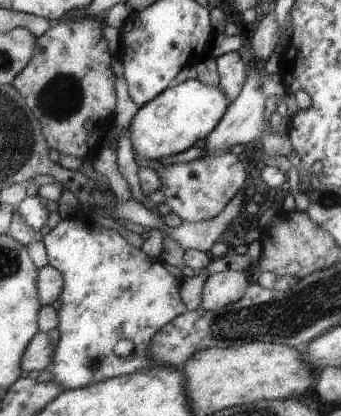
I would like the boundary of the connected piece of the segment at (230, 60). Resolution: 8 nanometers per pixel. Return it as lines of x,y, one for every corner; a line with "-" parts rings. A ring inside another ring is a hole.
230,51
215,58
219,72
219,87
231,102
240,94
246,77
244,56
240,51

